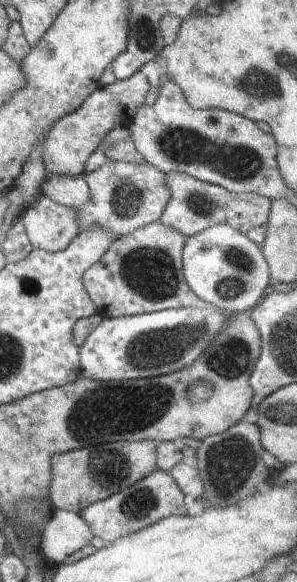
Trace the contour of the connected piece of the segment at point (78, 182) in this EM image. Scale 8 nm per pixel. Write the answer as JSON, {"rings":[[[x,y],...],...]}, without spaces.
{"rings":[[[48,175],[41,183],[40,193],[63,206],[77,208],[89,202],[89,187],[84,175]]]}

